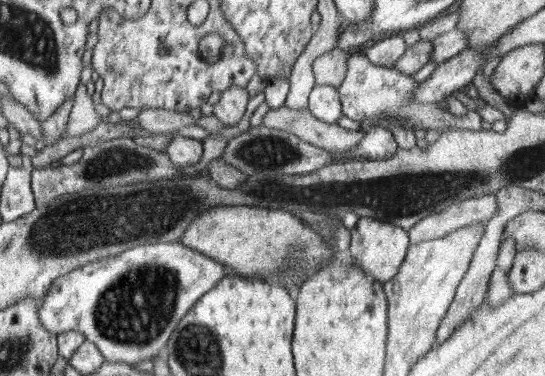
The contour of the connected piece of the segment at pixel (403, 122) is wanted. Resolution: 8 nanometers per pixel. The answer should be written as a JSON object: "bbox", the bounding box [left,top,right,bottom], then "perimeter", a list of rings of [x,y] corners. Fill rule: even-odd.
{"bbox":[339,53,486,132],"perimeter":[[[361,53],[350,54],[346,60],[346,74],[342,84],[339,86],[339,94],[342,98],[343,115],[356,120],[362,125],[381,122],[380,116],[396,116],[399,118],[394,124],[399,128],[410,130],[436,129],[445,132],[450,129],[470,129],[479,131],[486,125],[483,118],[475,110],[468,110],[462,116],[444,110],[440,102],[416,102],[414,100],[414,89],[420,87],[412,76],[406,76],[393,67],[375,65],[368,60],[367,55]]]}

